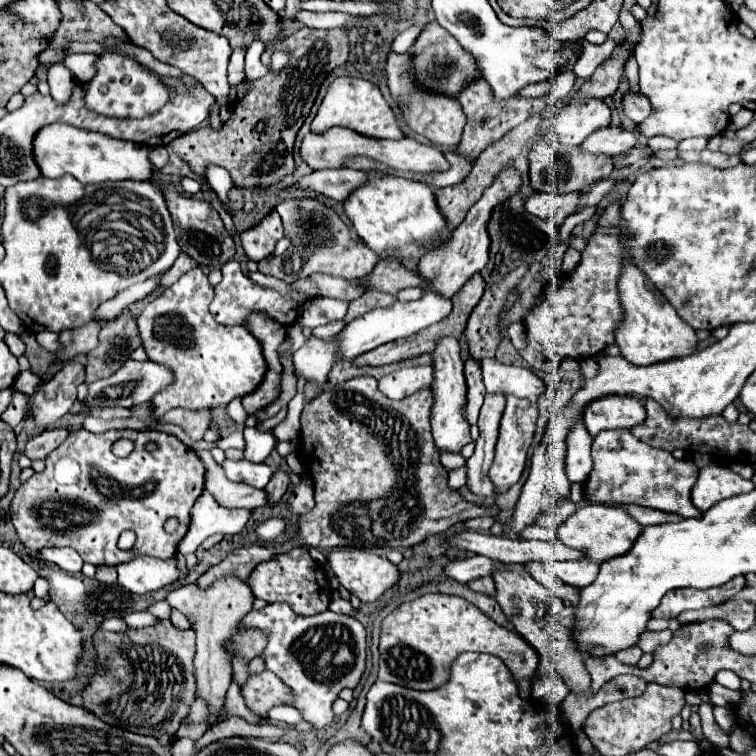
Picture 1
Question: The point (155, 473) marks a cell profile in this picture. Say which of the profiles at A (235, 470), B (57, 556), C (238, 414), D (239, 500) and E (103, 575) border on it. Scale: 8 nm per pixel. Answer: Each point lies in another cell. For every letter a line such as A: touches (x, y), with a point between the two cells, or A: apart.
A: apart
B: touches (64, 546)
C: apart
D: touches (202, 465)
E: touches (106, 565)

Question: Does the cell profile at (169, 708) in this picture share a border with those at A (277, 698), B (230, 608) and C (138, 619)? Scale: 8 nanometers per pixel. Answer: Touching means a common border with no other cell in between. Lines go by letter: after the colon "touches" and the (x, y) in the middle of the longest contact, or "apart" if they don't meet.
A: apart
B: touches (194, 658)
C: touches (144, 627)

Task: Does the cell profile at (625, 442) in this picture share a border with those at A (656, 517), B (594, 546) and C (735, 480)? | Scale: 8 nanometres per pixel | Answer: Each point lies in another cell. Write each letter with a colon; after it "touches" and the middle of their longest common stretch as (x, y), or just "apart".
A: touches (638, 505)
B: touches (597, 502)
C: touches (690, 494)

